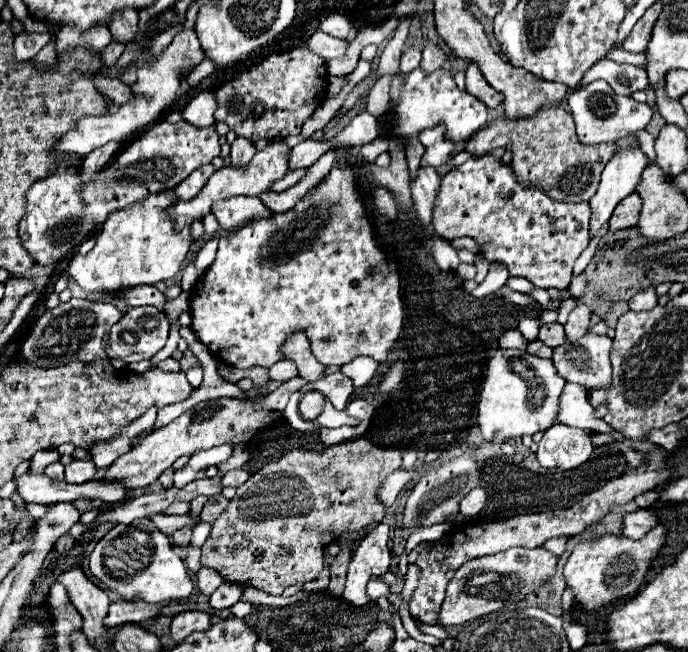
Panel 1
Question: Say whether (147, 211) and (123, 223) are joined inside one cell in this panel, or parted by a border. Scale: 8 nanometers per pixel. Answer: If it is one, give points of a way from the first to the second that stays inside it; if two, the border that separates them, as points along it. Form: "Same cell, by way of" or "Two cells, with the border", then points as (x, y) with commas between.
Same cell, by way of (135, 216)

